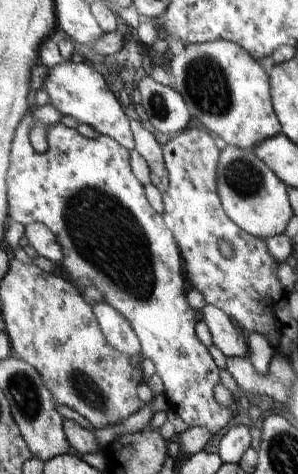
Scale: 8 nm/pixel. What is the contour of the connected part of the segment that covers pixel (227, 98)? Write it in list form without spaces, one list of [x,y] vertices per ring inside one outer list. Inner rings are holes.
[[[216,39],[215,41],[208,41],[205,43],[196,43],[189,44],[184,47],[184,52],[178,55],[174,55],[170,60],[170,68],[171,68],[171,76],[173,81],[173,89],[178,91],[182,98],[185,100],[186,106],[188,107],[189,113],[194,118],[198,118],[200,120],[200,124],[202,126],[206,126],[210,132],[214,132],[214,134],[218,134],[218,136],[227,144],[235,146],[236,148],[246,149],[250,151],[253,146],[256,146],[259,142],[263,140],[272,138],[281,132],[281,124],[278,122],[276,118],[270,94],[270,85],[269,85],[269,76],[266,75],[266,71],[264,71],[262,65],[259,61],[257,61],[253,56],[250,56],[249,52],[246,52],[244,48],[238,46],[235,42]]]

